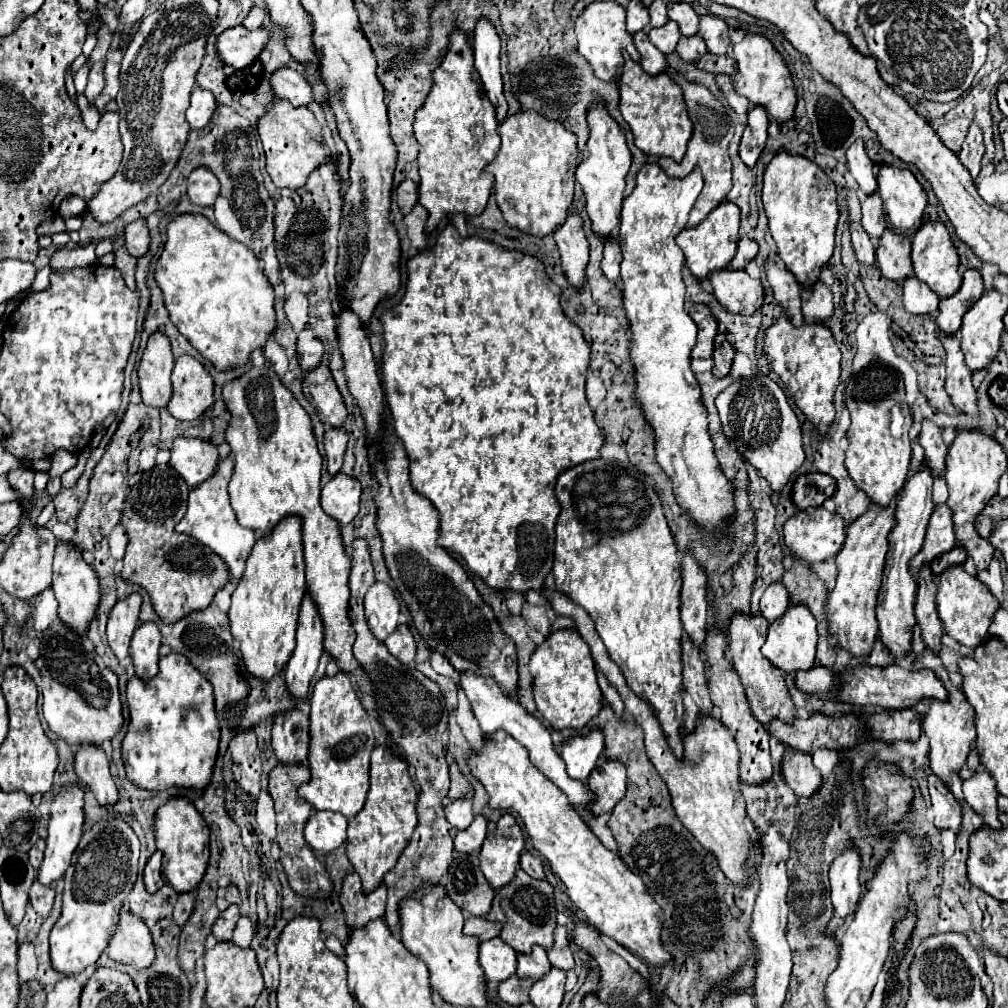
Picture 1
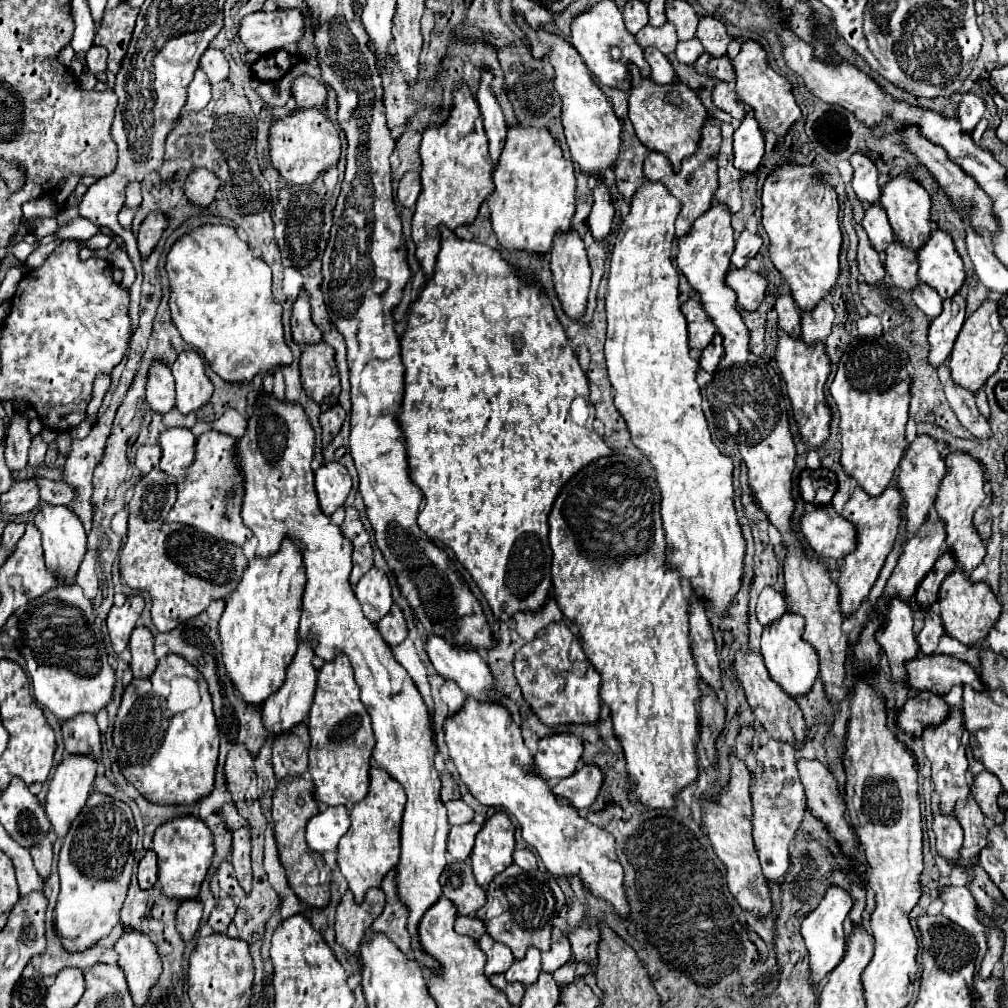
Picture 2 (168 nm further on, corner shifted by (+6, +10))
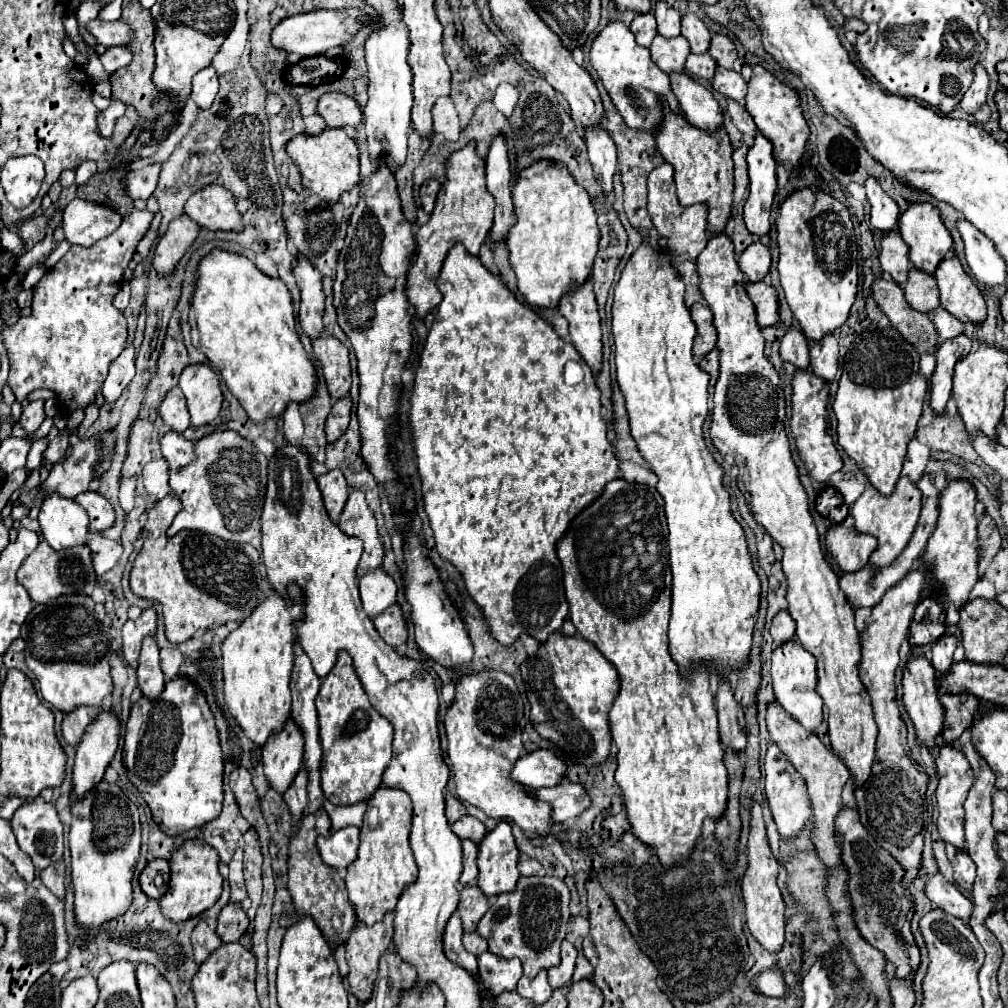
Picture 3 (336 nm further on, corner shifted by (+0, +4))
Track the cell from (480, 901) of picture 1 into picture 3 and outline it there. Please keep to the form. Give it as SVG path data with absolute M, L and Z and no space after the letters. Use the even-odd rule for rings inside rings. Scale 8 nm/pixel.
M464 886L460 890L460 904L456 908L458 916L462 918L462 926L466 932L474 932L476 924L488 910L488 896L478 886Z

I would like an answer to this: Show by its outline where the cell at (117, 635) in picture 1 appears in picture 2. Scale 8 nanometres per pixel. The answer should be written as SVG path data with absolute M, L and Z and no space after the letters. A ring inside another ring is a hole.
M132 596L126 600L124 606L114 606L108 614L108 632L112 638L112 648L116 654L120 654L130 640L132 630L136 628L136 620L140 618L144 610L144 598Z

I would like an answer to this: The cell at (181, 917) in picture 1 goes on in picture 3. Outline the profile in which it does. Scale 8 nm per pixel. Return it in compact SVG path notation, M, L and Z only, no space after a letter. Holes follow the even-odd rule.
M200 920L198 926L196 926L196 930L192 932L192 946L194 946L194 958L196 958L196 962L202 964L208 958L208 954L212 950L216 950L220 944L222 942L220 942L218 934L204 920Z

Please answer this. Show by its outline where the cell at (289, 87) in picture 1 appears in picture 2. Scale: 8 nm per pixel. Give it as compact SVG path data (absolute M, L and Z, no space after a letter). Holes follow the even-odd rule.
M300 76L292 84L298 108L326 108L326 86L310 76Z

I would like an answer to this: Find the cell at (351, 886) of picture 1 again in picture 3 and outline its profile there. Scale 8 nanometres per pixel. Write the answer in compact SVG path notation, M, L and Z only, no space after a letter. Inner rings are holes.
M394 912L384 914L384 920L366 926L356 922L348 940L346 940L346 962L350 966L348 982L350 990L358 1000L368 1000L376 972L378 972L378 958L392 946L392 920Z

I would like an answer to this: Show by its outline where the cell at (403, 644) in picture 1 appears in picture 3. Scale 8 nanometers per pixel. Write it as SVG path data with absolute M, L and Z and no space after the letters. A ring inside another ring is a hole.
M394 604L382 614L378 614L374 618L374 626L378 634L382 636L382 640L394 648L400 644L406 644L408 640L408 628L406 628L406 620L404 620L400 604Z

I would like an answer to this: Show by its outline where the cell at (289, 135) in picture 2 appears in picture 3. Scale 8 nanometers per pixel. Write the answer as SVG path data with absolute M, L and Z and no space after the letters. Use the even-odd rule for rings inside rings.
M326 128L320 136L298 134L296 138L288 140L286 150L300 170L302 186L318 194L322 200L336 202L342 192L348 192L354 184L360 182L358 148L356 142L342 128Z

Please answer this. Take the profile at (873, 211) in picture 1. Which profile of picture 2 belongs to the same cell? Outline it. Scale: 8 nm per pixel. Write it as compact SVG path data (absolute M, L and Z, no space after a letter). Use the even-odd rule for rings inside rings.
M874 204L874 208L866 210L862 226L868 232L872 246L880 254L884 254L886 248L896 240L896 234L894 234L894 230L892 230L892 226L890 226L890 222L886 218L886 212L878 204Z

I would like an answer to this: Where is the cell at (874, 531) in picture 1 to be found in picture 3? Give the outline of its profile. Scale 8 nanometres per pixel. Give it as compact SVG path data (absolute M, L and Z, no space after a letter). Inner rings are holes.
M902 476L896 482L896 488L890 496L882 496L874 486L868 484L864 494L850 506L850 514L854 518L854 528L864 534L872 534L878 540L878 546L872 552L870 562L868 562L874 570L882 570L882 568L890 566L896 560L896 556L904 550L904 546L908 544L908 540L916 528L920 510L922 510L920 500L922 500L920 490L906 476Z

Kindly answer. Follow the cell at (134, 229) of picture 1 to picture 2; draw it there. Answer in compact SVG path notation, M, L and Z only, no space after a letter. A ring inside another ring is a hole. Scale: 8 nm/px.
M152 212L140 226L140 232L138 232L138 250L142 254L142 258L150 256L154 246L158 244L162 232L166 230L168 226L168 216L164 212Z

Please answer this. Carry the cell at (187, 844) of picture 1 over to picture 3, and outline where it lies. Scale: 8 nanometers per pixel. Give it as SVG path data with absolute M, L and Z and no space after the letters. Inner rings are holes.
M190 838L182 846L174 848L172 858L170 858L170 888L168 892L160 898L162 914L174 922L188 920L190 916L196 916L204 910L208 910L222 892L222 876L218 872L220 858L216 858L216 850L212 850L204 840L200 838Z

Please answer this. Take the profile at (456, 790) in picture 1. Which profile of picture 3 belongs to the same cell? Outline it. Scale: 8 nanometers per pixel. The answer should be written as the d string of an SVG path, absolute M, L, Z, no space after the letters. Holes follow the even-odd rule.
M446 792L446 818L448 818L448 822L454 824L454 822L456 822L460 816L464 816L464 814L466 814L466 808L464 808L462 800L456 798L454 794Z

